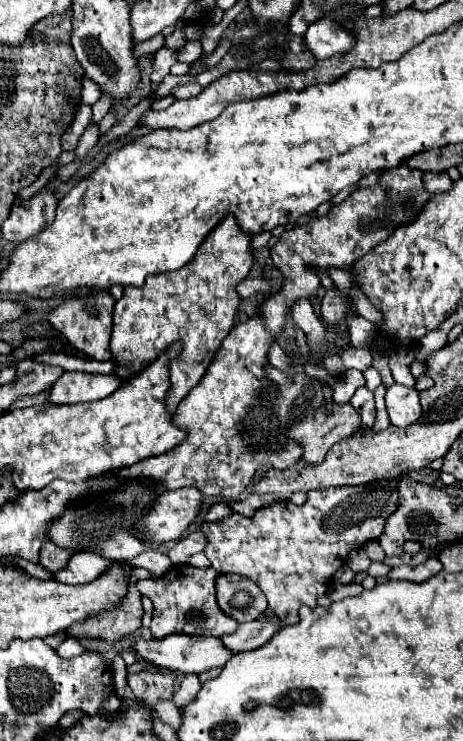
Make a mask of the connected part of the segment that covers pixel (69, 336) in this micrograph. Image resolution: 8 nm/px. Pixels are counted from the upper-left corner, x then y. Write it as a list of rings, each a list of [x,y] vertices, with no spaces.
[[[101,291],[101,295],[87,295],[79,299],[69,299],[57,309],[51,311],[49,323],[81,353],[85,353],[91,359],[97,361],[109,361],[113,359],[109,351],[109,337],[111,337],[111,307],[109,307],[109,291]]]

